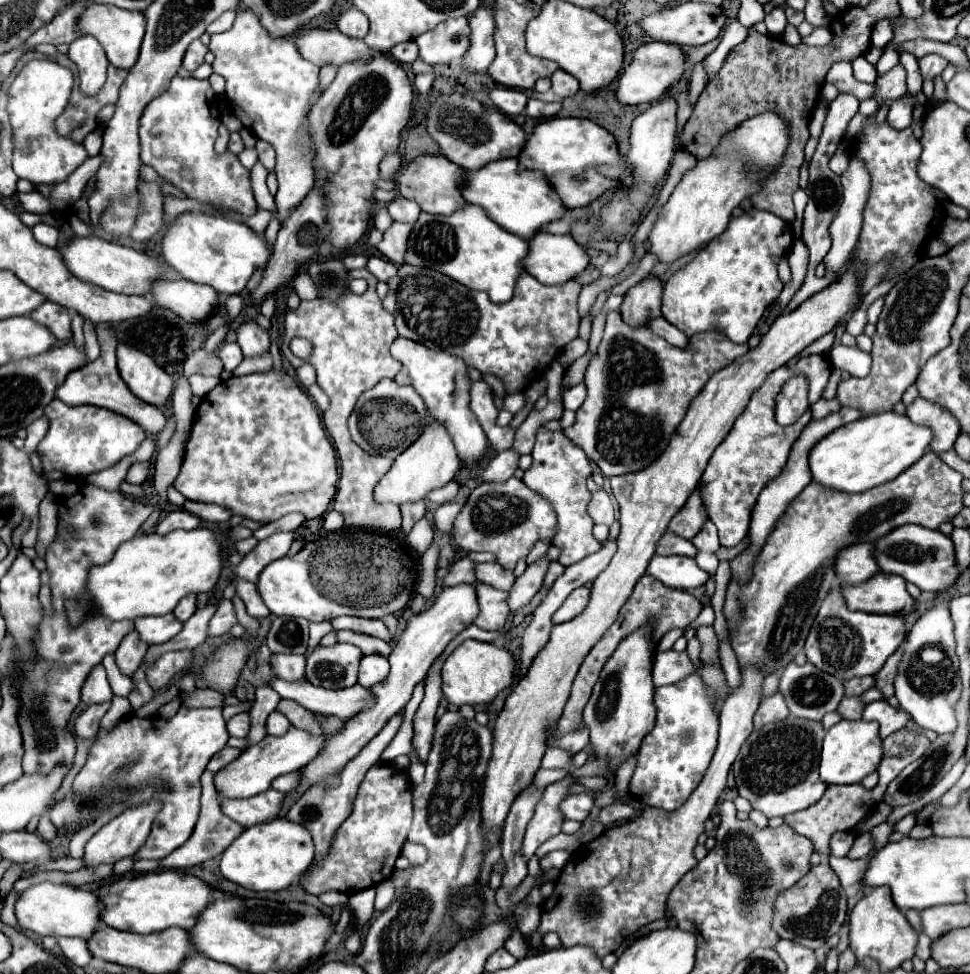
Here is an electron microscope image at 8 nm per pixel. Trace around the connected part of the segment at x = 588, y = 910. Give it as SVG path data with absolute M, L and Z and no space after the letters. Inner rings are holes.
M754 667L742 669L742 685L730 693L720 711L720 737L712 763L702 783L682 807L674 811L646 807L636 819L620 827L608 827L600 837L582 845L572 855L554 885L552 897L548 897L542 907L540 927L530 937L532 947L542 945L544 933L556 931L564 947L588 945L598 957L604 957L614 953L622 941L640 927L664 917L666 895L692 867L696 867L696 839L704 833L704 821L710 817L726 787L728 771L740 747L752 733L752 717L760 703L762 681L762 673Z

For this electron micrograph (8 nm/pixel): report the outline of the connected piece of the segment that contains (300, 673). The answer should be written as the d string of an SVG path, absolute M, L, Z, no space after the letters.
M272 655L272 671L282 679L304 679L304 655Z

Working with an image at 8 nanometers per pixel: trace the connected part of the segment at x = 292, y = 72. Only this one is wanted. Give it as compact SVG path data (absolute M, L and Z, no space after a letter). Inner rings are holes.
M246 9L238 11L230 31L212 35L210 51L216 55L212 63L214 73L226 79L226 99L232 113L246 123L256 137L272 143L276 149L276 177L280 185L276 193L276 211L280 225L284 225L290 211L298 207L314 187L310 165L312 151L308 147L308 137L300 127L304 127L304 117L320 97L320 67L306 61L290 39L272 39L264 27L260 27L256 15Z

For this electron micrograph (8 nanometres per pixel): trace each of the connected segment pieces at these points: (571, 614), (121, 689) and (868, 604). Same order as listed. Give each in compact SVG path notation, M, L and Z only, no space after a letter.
M580 587L580 589L574 589L568 599L564 601L564 605L554 613L554 623L564 623L564 621L570 621L574 619L576 615L580 615L584 611L584 607L588 605L590 601L590 589L588 587Z
M106 655L106 657L104 657L104 667L106 667L108 681L110 681L110 687L112 687L114 695L128 697L130 691L132 691L132 679L118 669L114 655Z
M876 575L868 583L842 585L842 595L850 609L878 615L908 615L916 609L900 575Z

